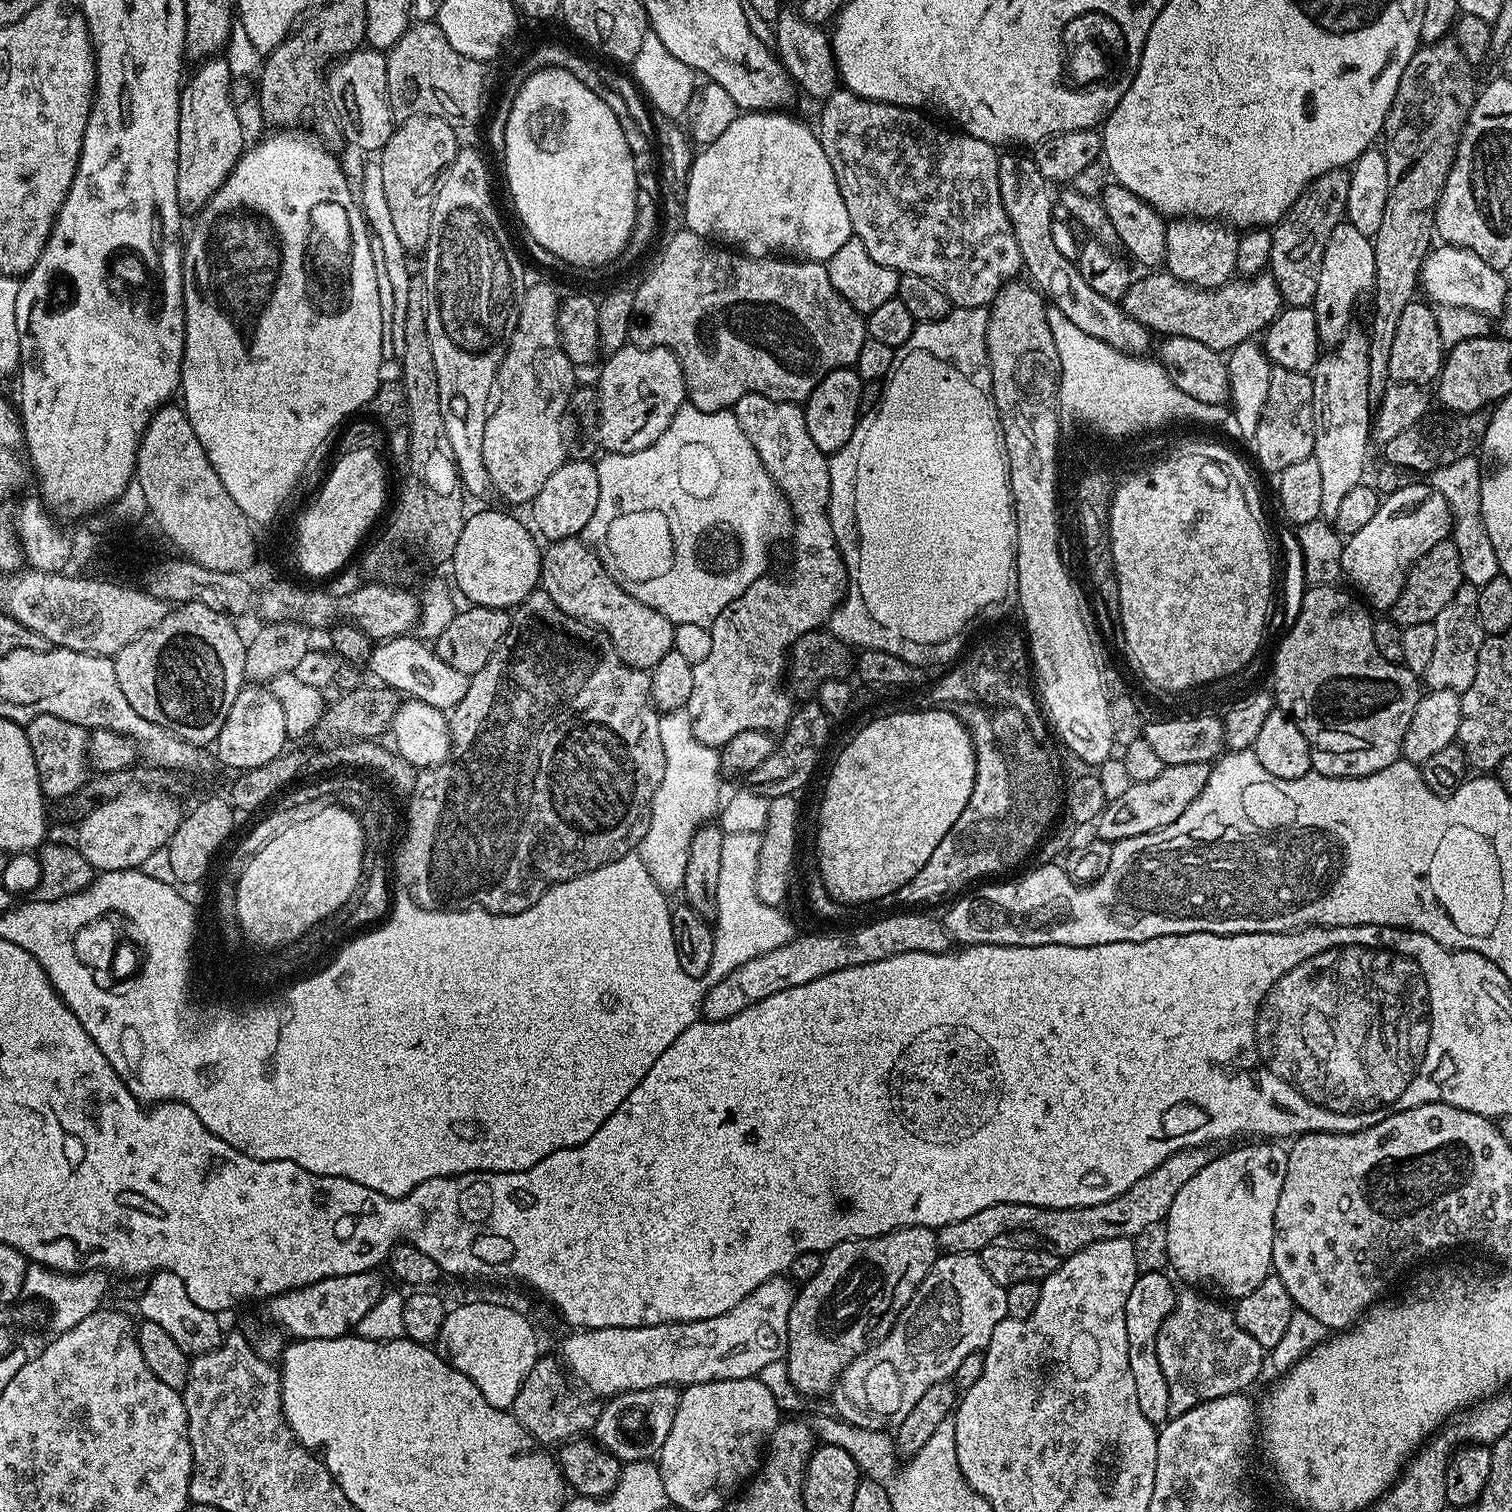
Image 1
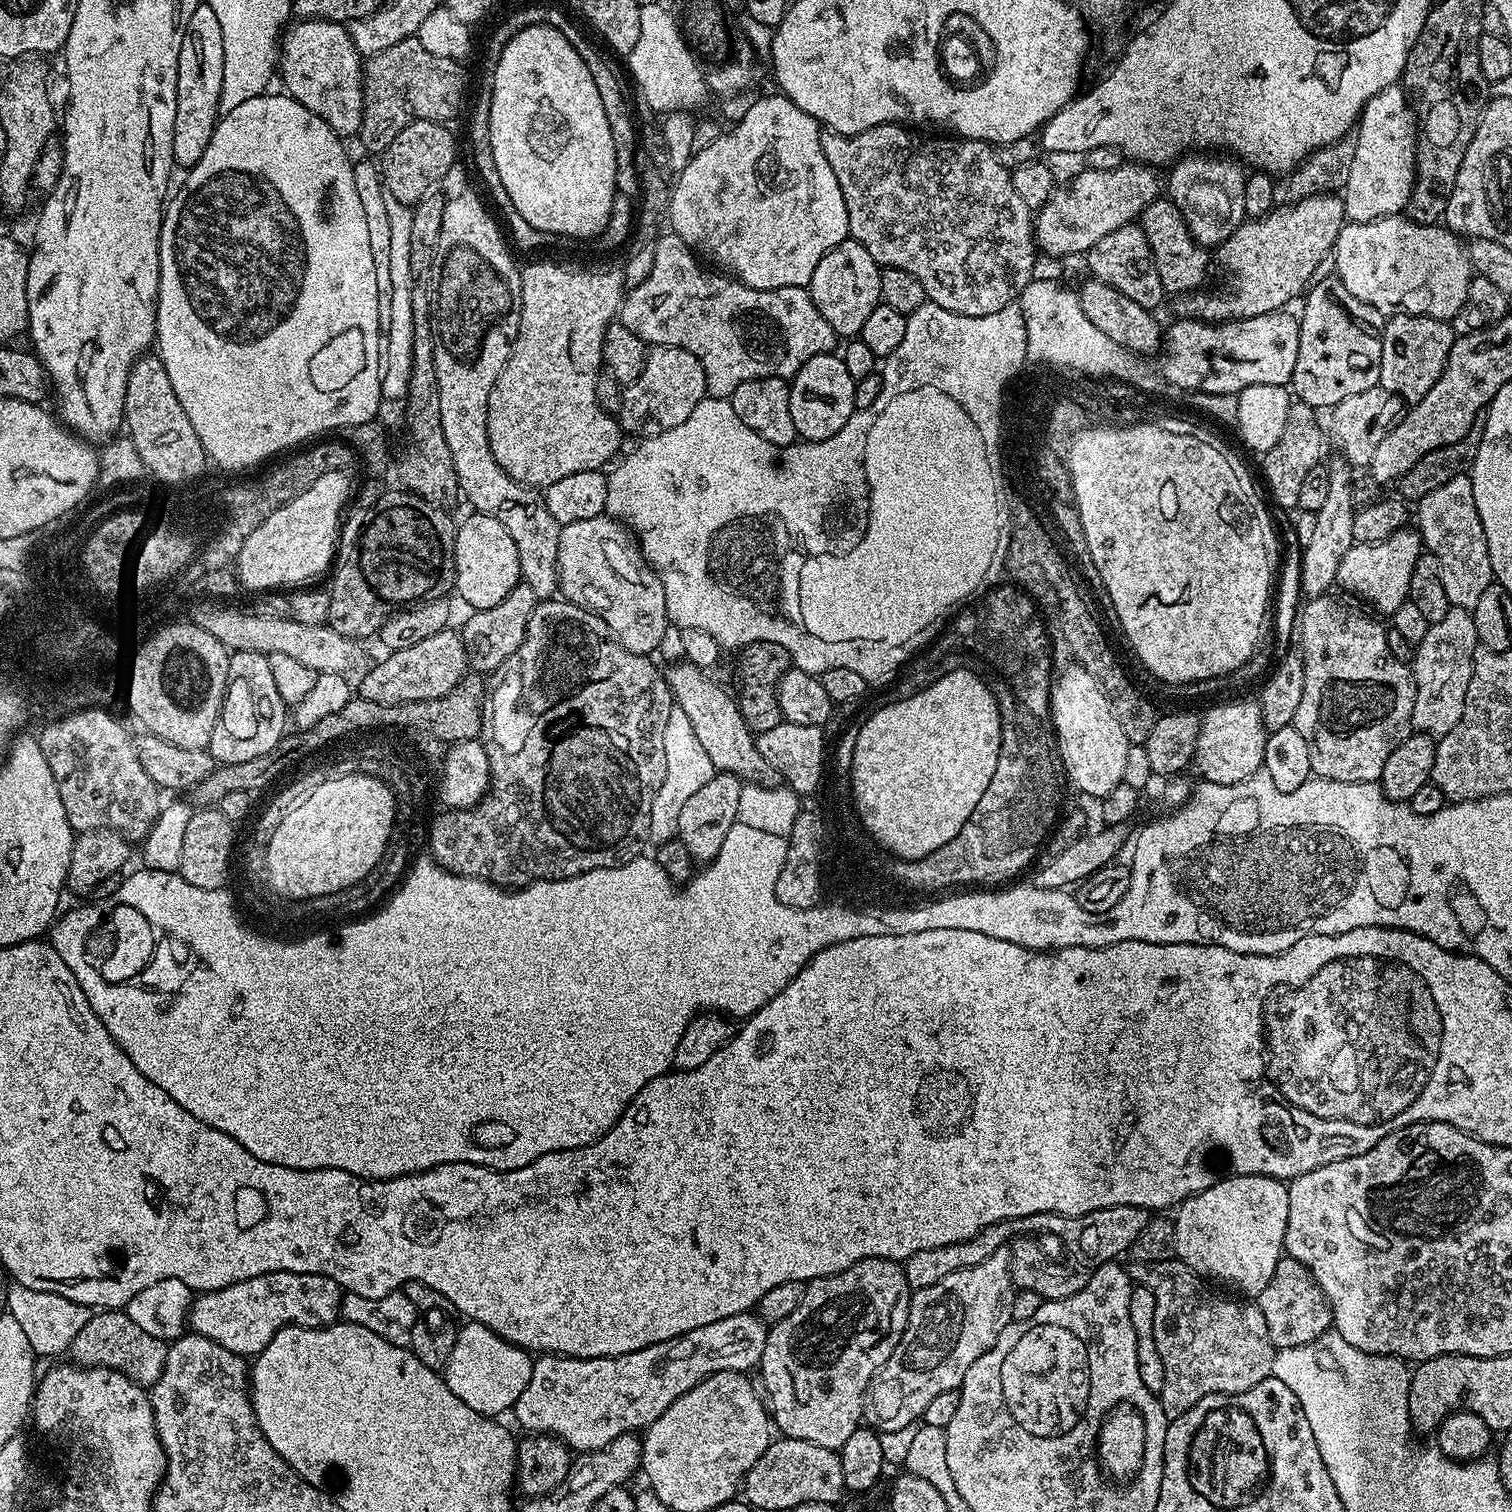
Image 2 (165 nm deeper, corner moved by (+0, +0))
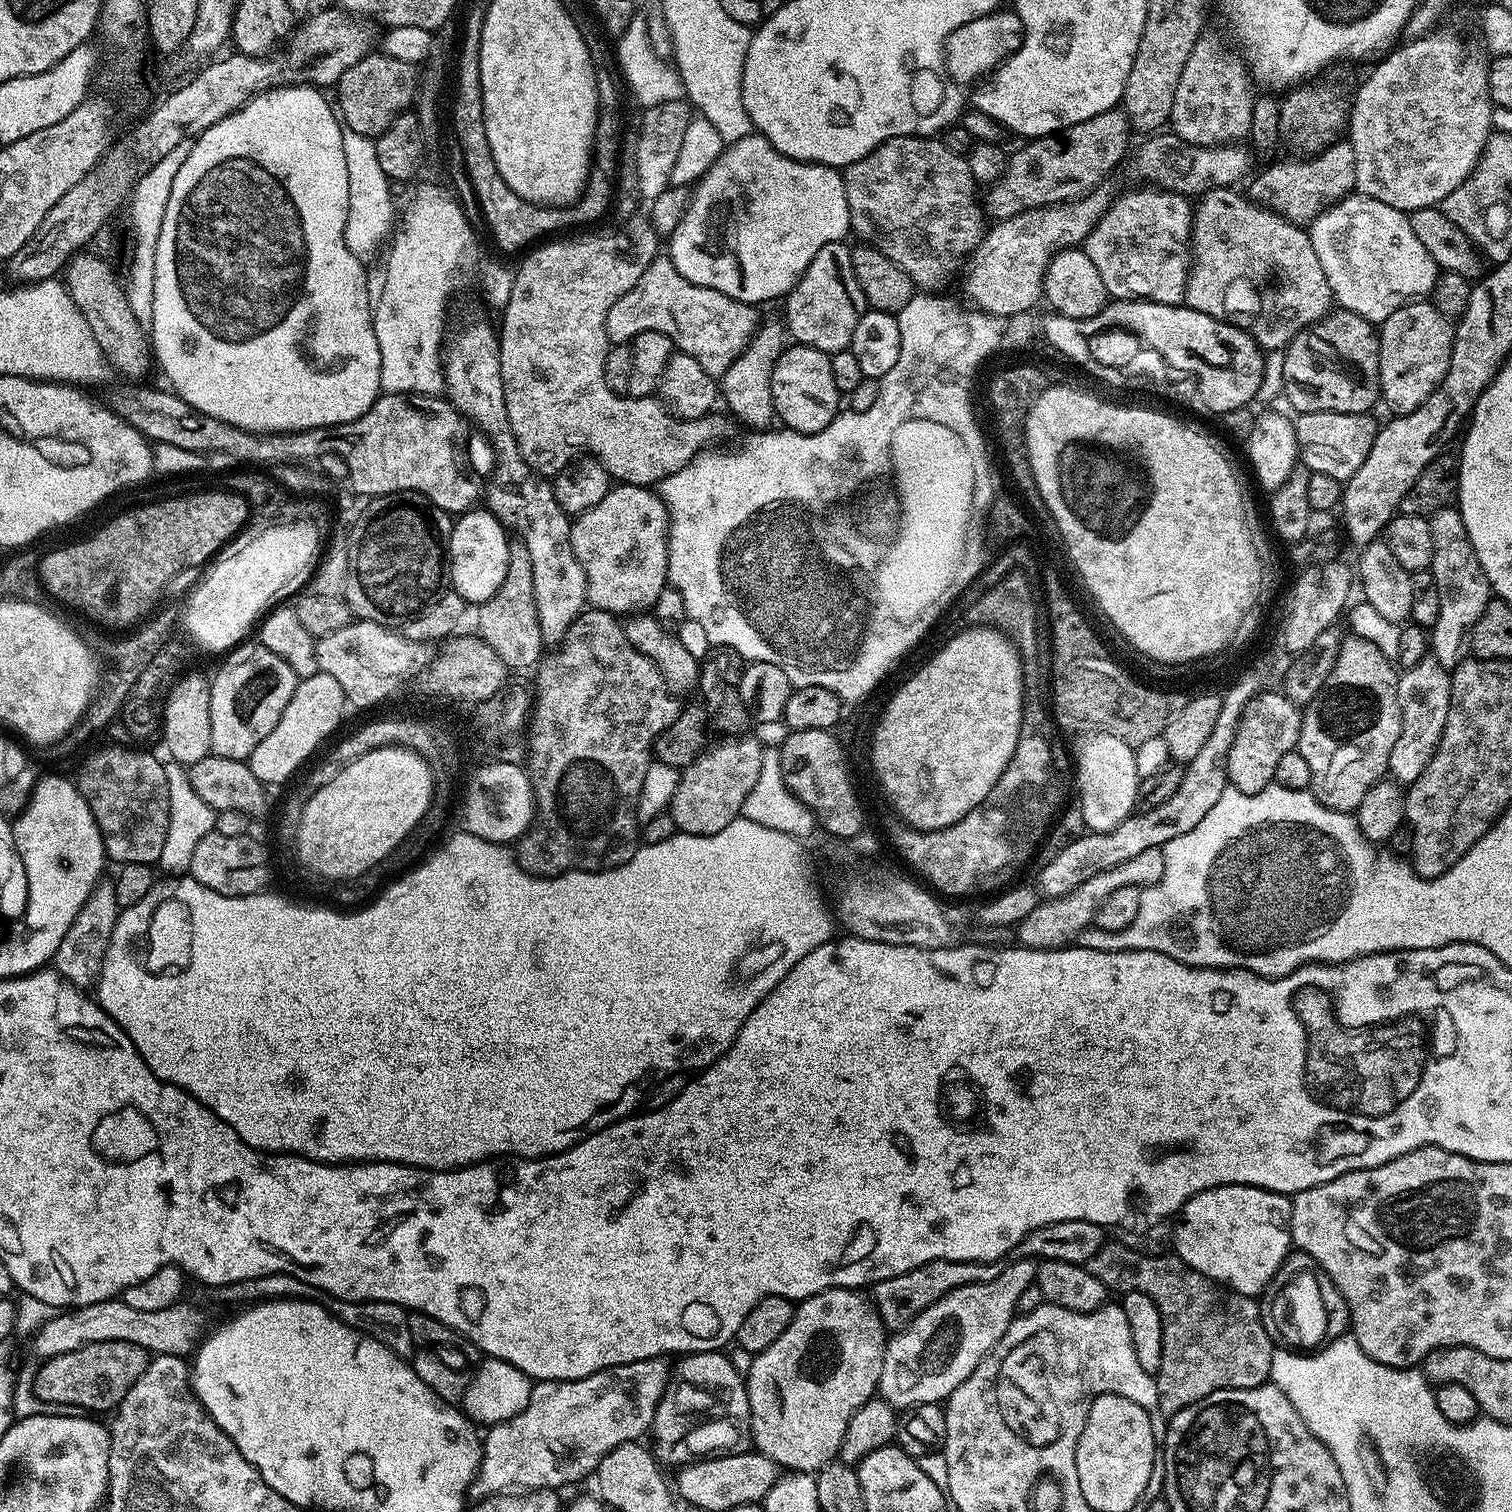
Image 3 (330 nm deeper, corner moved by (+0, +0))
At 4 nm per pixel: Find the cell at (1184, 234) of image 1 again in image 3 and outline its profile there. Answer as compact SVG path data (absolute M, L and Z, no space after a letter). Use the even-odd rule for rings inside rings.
M1207 38L1197 40L1194 50L1190 50L1190 58L1186 58L1186 66L1182 66L1178 90L1174 90L1171 131L1187 144L1201 144L1207 148L1247 141L1252 121L1252 88L1250 74L1237 55L1231 56Z

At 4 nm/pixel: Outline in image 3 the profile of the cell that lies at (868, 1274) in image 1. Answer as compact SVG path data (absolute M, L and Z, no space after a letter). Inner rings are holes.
M827 1288L825 1292L819 1292L799 1301L795 1305L795 1309L796 1313L790 1322L790 1326L786 1326L786 1330L782 1330L782 1338L778 1338L778 1342L774 1342L774 1346L755 1353L751 1357L752 1365L749 1366L748 1372L746 1368L746 1387L748 1401L750 1402L750 1414L752 1415L752 1443L755 1451L762 1453L766 1458L770 1458L776 1464L779 1464L781 1469L815 1474L821 1468L828 1467L839 1457L840 1447L851 1418L866 1401L873 1399L877 1395L880 1379L882 1378L886 1325L880 1316L880 1311L876 1309L875 1303L863 1291L855 1288Z

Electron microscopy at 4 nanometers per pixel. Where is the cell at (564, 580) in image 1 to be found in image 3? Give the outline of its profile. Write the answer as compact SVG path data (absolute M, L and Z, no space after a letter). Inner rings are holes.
M627 482L617 483L590 510L572 520L570 542L586 574L588 604L617 618L647 613L658 602L658 594L668 584L668 511L663 500L651 487Z

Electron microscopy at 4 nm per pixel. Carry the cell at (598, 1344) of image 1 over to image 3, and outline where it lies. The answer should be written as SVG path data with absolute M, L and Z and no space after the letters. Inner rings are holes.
M655 1356L654 1358L646 1358L645 1360L635 1360L629 1364L619 1364L613 1368L603 1368L581 1380L542 1380L533 1383L530 1402L526 1402L524 1409L513 1420L491 1425L487 1429L488 1436L486 1432L482 1440L484 1456L480 1459L480 1471L477 1472L476 1478L472 1482L471 1495L476 1498L483 1498L485 1496L495 1496L515 1488L520 1490L531 1490L533 1488L564 1490L567 1484L576 1484L579 1480L586 1479L587 1476L589 1479L595 1473L596 1467L602 1462L602 1458L606 1458L606 1454L610 1454L610 1450L614 1450L631 1440L639 1441L641 1439L640 1435L643 1432L645 1435L651 1429L654 1416L658 1410L658 1402L662 1398L662 1394L666 1390L670 1379L670 1364L667 1364L668 1362L667 1359Z

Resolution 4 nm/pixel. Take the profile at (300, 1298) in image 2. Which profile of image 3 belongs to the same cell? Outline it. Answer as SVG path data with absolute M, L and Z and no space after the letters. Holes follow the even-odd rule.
M117 1298L61 1311L41 1326L36 1336L35 1355L40 1358L57 1356L94 1342L130 1342L142 1346L149 1354L187 1357L201 1339L200 1316L184 1303L171 1304L166 1310L134 1310L134 1306L126 1306L124 1299Z

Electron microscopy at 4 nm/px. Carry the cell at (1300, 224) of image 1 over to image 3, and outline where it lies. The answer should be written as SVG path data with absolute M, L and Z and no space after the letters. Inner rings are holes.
M1337 70L1327 71L1311 82L1303 83L1280 100L1280 142L1296 158L1317 156L1331 144L1337 144L1347 133L1352 111L1352 100L1344 97L1348 76Z

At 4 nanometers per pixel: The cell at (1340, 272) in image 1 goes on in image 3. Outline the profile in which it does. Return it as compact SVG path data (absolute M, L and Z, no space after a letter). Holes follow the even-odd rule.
M1343 310L1328 315L1303 328L1283 349L1284 396L1301 412L1341 412L1342 414L1371 413L1380 400L1380 337L1366 318Z

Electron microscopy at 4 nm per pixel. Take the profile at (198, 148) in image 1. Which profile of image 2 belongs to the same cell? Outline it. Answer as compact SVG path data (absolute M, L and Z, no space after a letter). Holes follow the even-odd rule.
M201 2L186 22L182 50L178 50L178 102L174 114L172 158L179 167L181 164L181 169L187 170L196 165L202 154L206 154L206 146L210 146L210 138L221 115L219 96L222 94L222 78L221 24L210 6Z

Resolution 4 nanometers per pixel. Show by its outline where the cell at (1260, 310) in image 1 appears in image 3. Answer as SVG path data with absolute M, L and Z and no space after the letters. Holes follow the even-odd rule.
M1341 138L1337 144L1331 144L1317 156L1287 159L1281 164L1272 164L1269 168L1262 169L1256 177L1253 175L1247 181L1246 195L1253 204L1281 213L1294 224L1308 226L1327 208L1331 208L1345 196L1353 195L1356 187L1354 146L1347 139Z

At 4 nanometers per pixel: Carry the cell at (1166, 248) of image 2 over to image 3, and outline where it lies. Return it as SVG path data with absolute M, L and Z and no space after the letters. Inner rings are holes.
M1235 187L1212 188L1195 201L1190 239L1190 267L1188 269L1188 281L1184 287L1184 304L1207 316L1230 318L1231 323L1235 324L1236 327L1249 332L1261 349L1277 348L1280 350L1287 346L1303 328L1307 328L1309 324L1315 324L1317 320L1328 315L1334 304L1330 282L1326 282L1326 273L1322 271L1322 265L1318 263L1318 254L1314 254L1311 235L1301 225L1285 219L1281 213L1271 212L1269 208L1253 204L1247 195L1240 193L1239 196L1236 191Z

